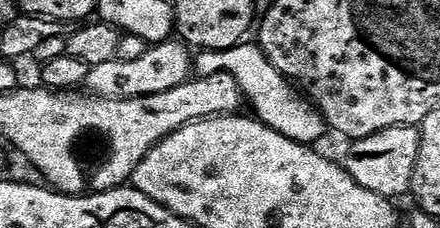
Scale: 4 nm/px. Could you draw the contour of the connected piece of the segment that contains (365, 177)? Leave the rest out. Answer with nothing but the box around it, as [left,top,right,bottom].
[343,125,420,199]

